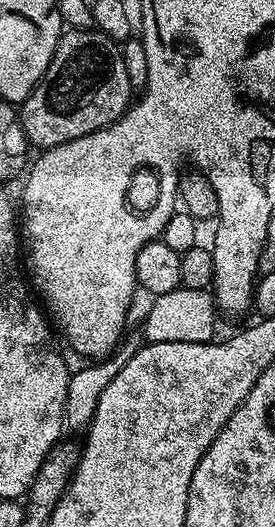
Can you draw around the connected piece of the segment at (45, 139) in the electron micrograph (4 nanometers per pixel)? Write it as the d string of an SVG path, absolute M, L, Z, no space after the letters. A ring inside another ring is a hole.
M68 29L61 34L46 73L19 104L18 114L29 144L36 149L47 149L108 127L124 116L133 99L134 88L130 77L126 77L118 44L95 29Z

